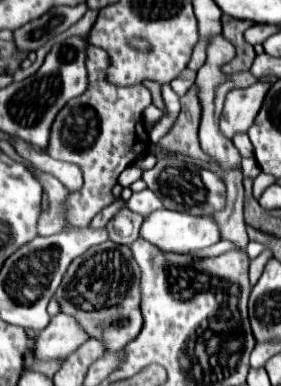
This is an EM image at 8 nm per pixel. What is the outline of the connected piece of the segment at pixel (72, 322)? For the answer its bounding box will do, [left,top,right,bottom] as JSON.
[37,313,89,359]

